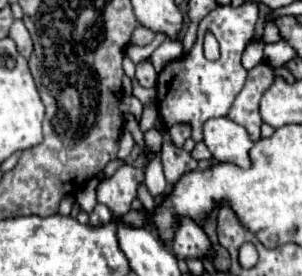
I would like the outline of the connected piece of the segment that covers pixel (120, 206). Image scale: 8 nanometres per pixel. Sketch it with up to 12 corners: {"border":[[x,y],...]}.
{"border":[[122,165],[100,181],[98,201],[126,215],[144,169]]}

